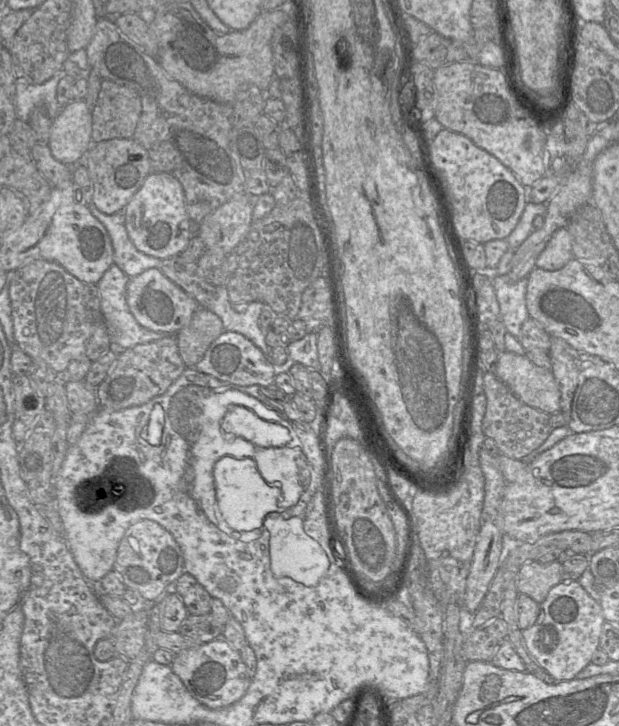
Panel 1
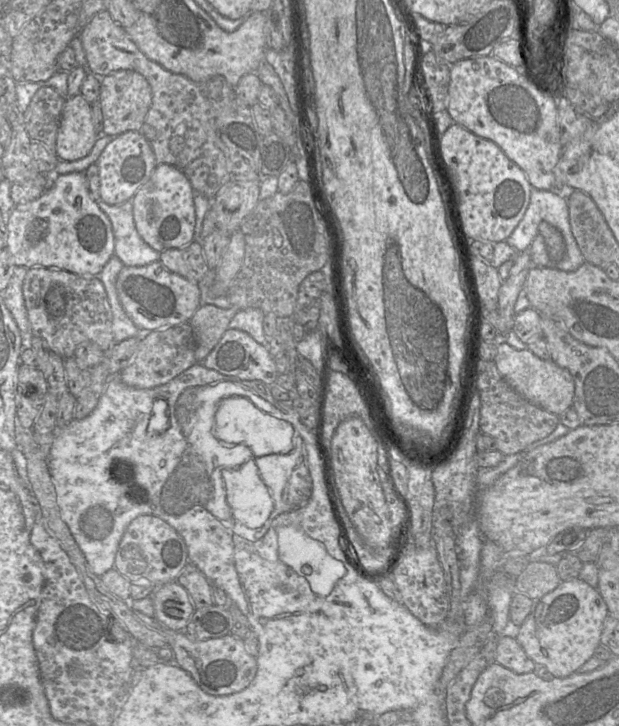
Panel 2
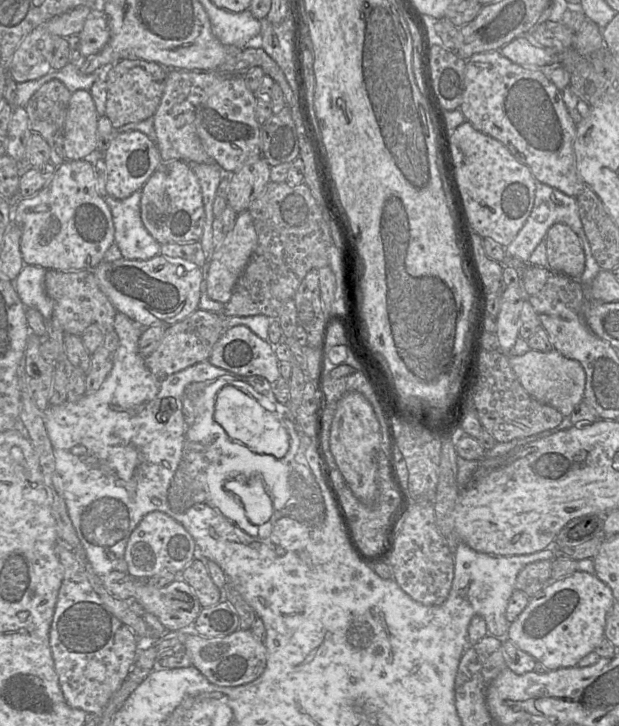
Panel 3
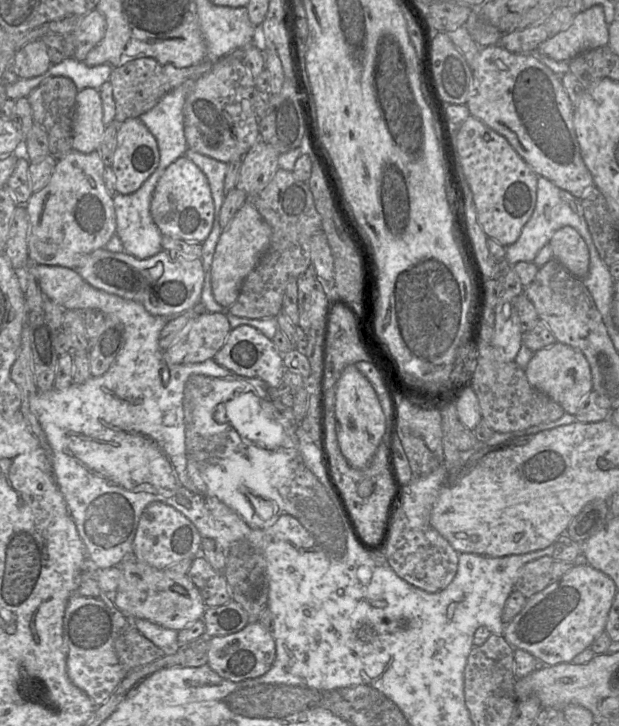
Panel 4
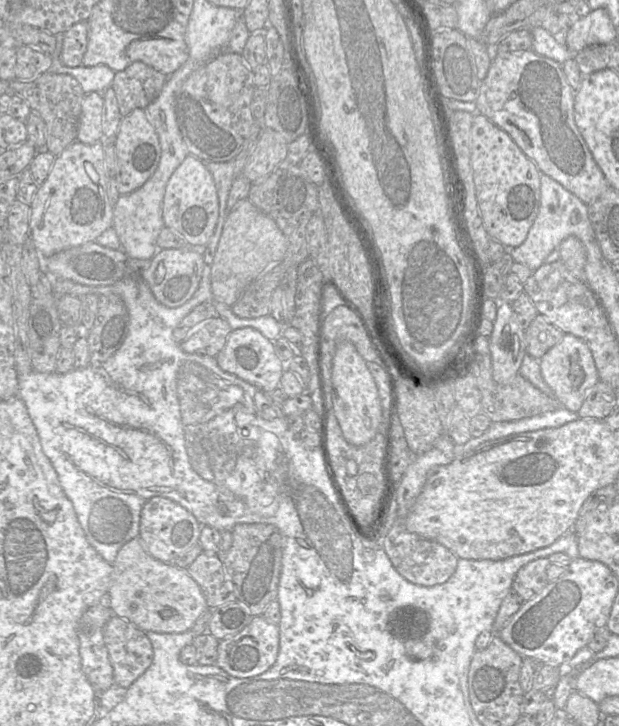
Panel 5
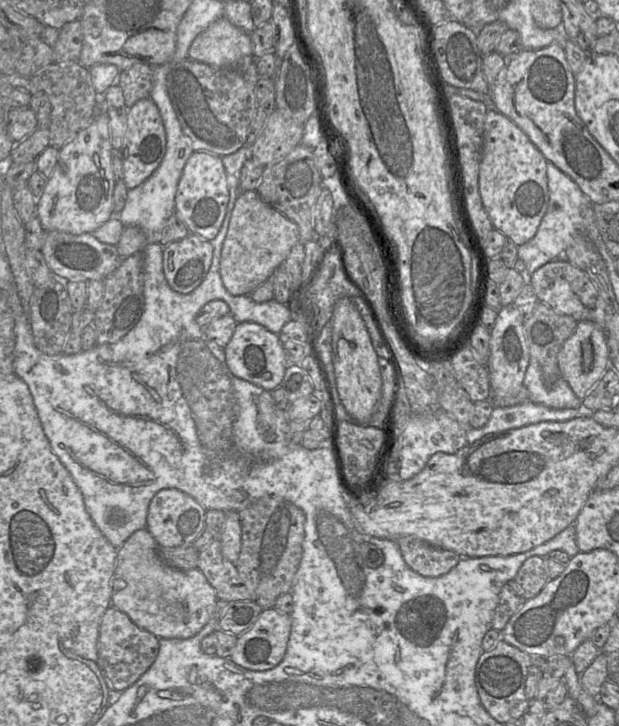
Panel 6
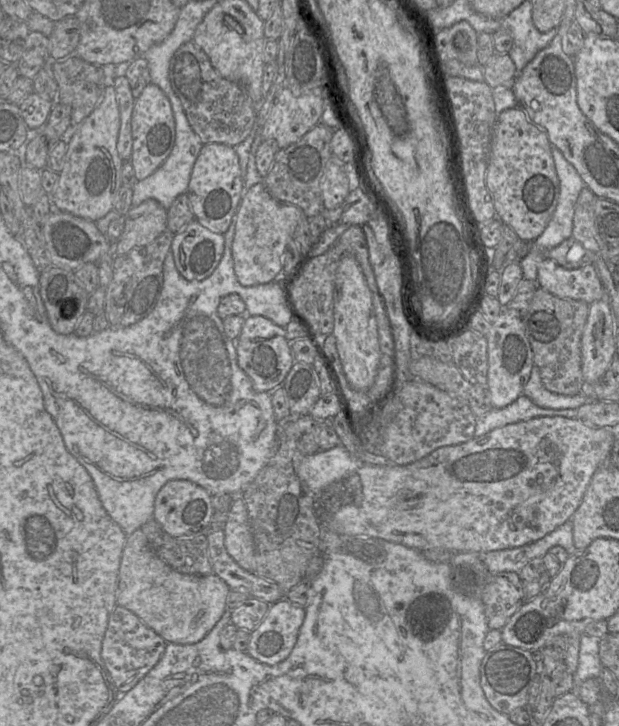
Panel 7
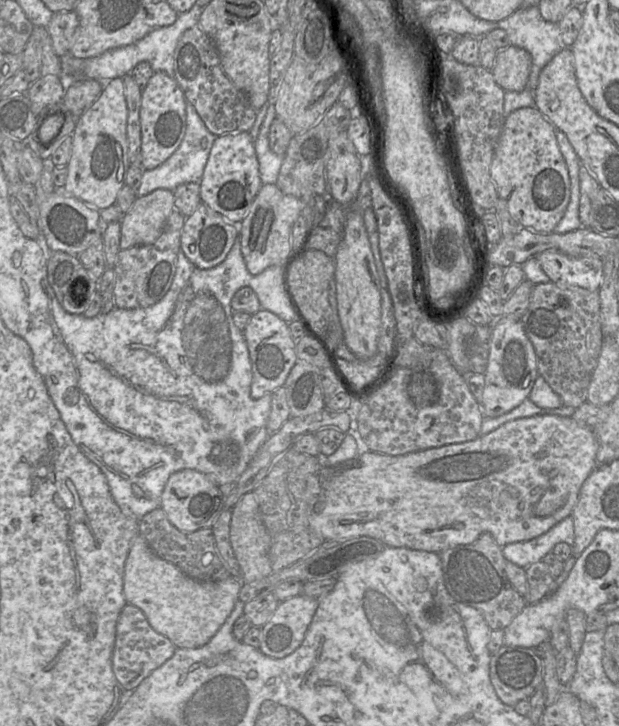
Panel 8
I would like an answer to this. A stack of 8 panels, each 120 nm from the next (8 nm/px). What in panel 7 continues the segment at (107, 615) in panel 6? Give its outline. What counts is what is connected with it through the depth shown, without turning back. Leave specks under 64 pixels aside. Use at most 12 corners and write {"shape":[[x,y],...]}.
{"shape":[[130,610],[109,615],[101,658],[131,690],[167,642]]}

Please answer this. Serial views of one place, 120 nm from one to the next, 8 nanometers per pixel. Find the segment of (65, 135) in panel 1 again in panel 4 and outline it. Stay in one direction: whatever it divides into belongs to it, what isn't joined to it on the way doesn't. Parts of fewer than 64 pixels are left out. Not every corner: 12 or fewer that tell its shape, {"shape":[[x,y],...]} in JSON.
{"shape":[[79,90],[72,149],[98,150],[105,126],[99,90]]}

